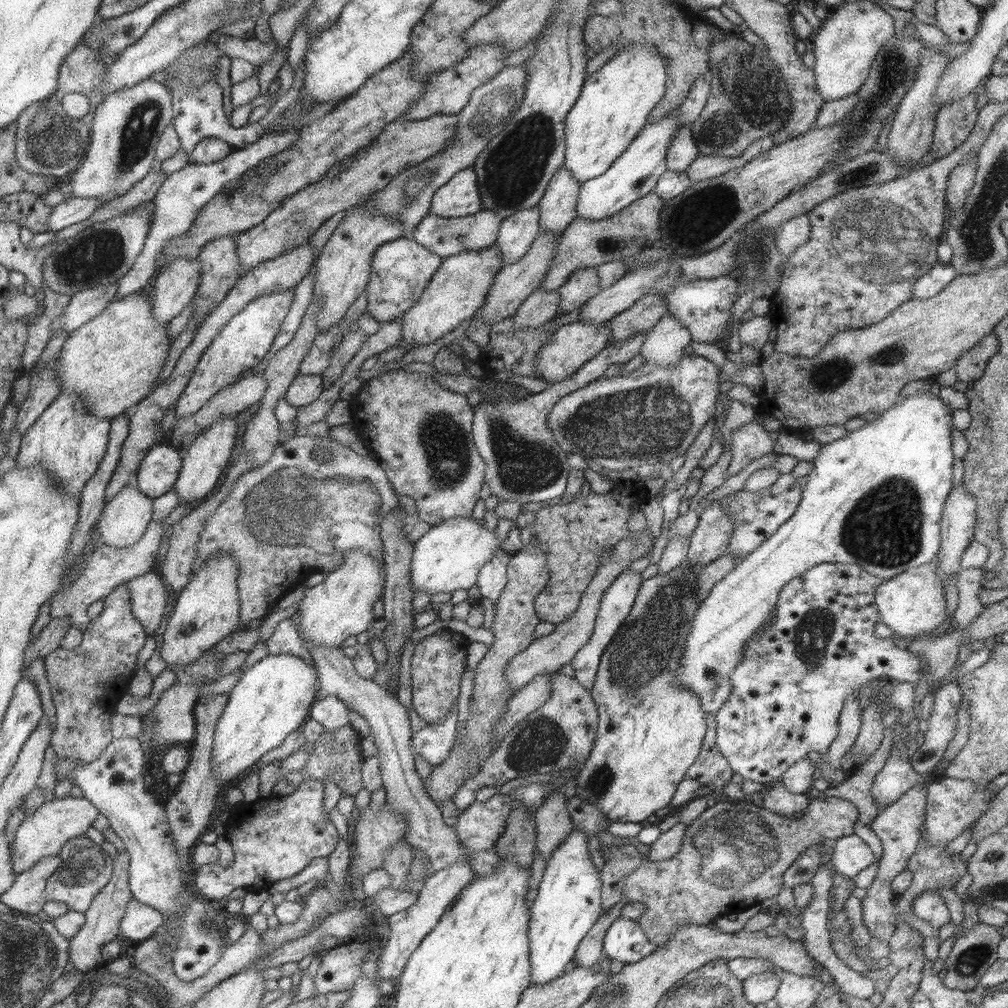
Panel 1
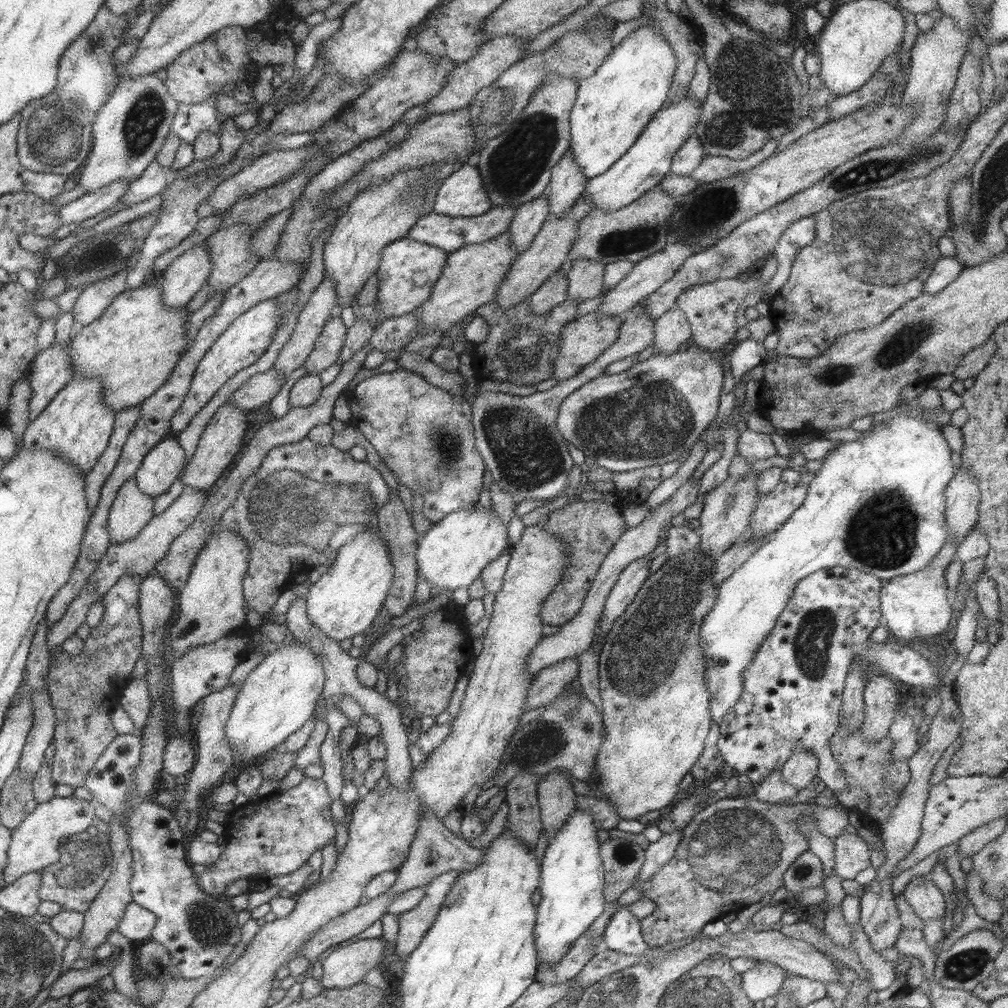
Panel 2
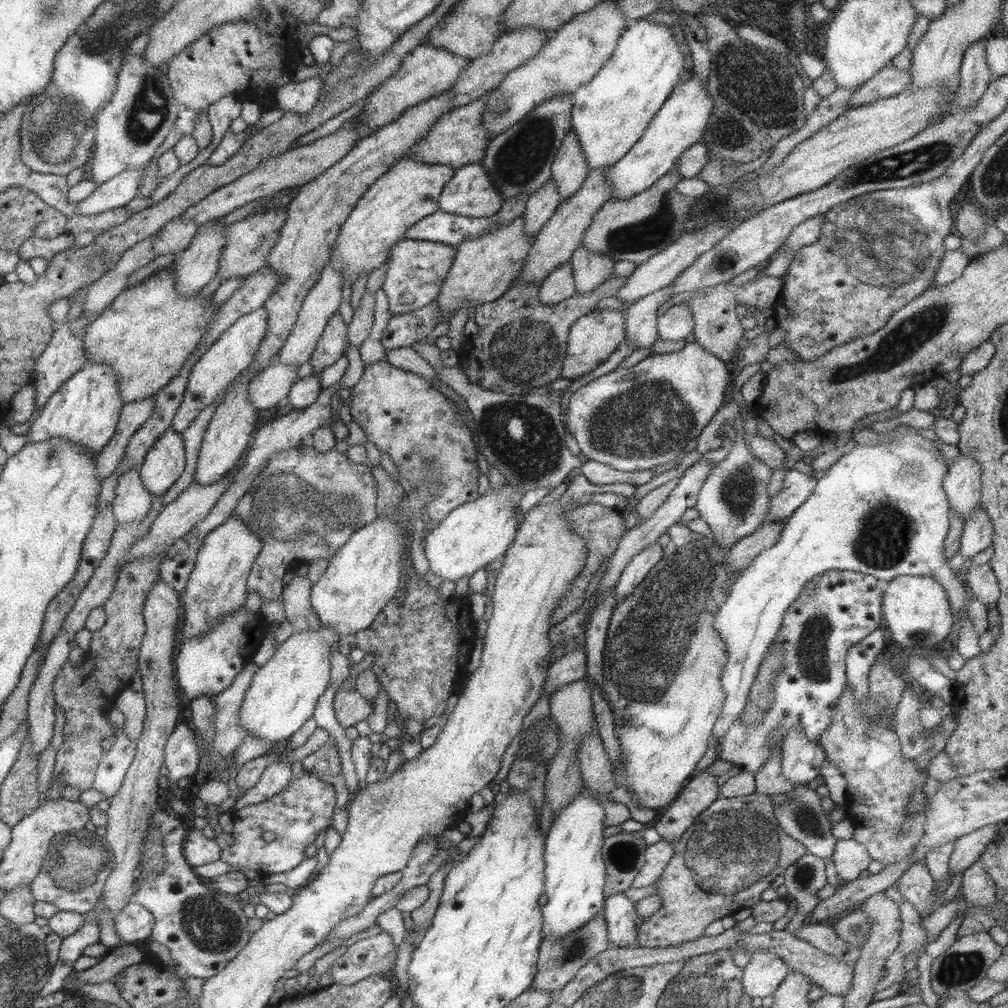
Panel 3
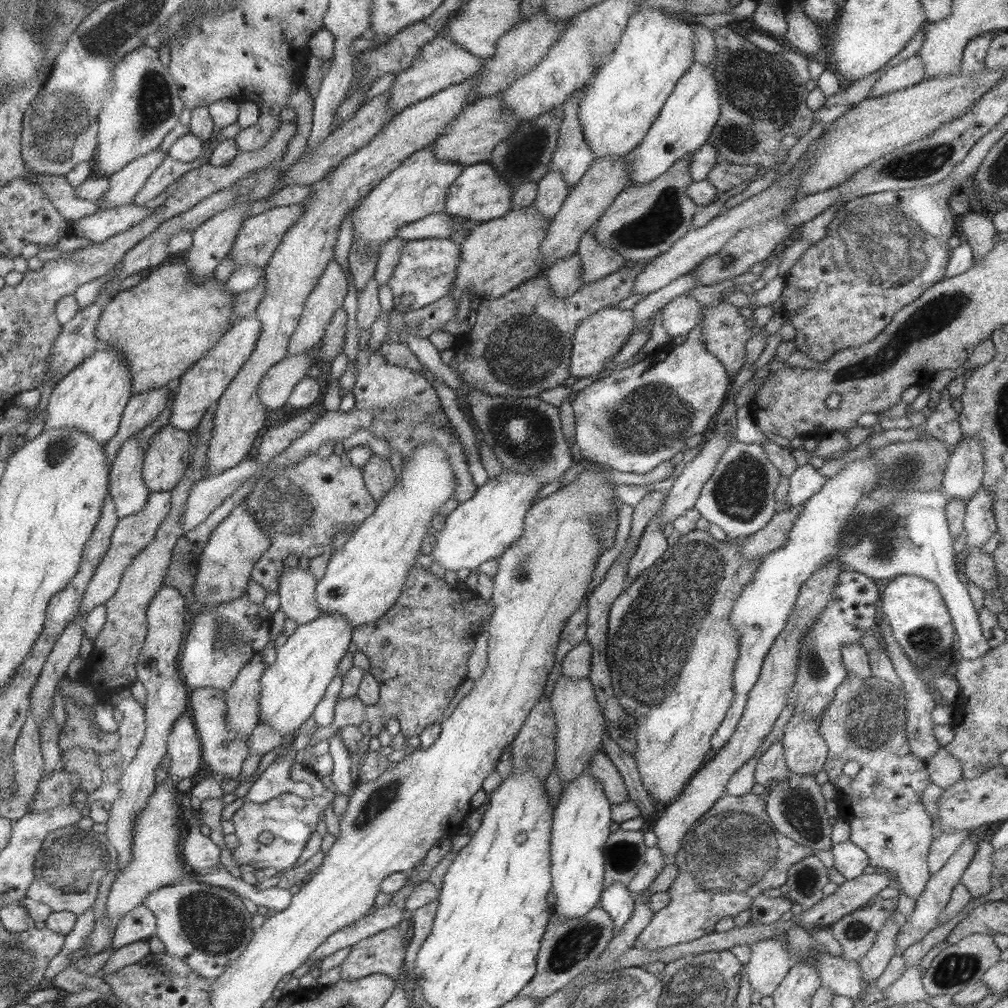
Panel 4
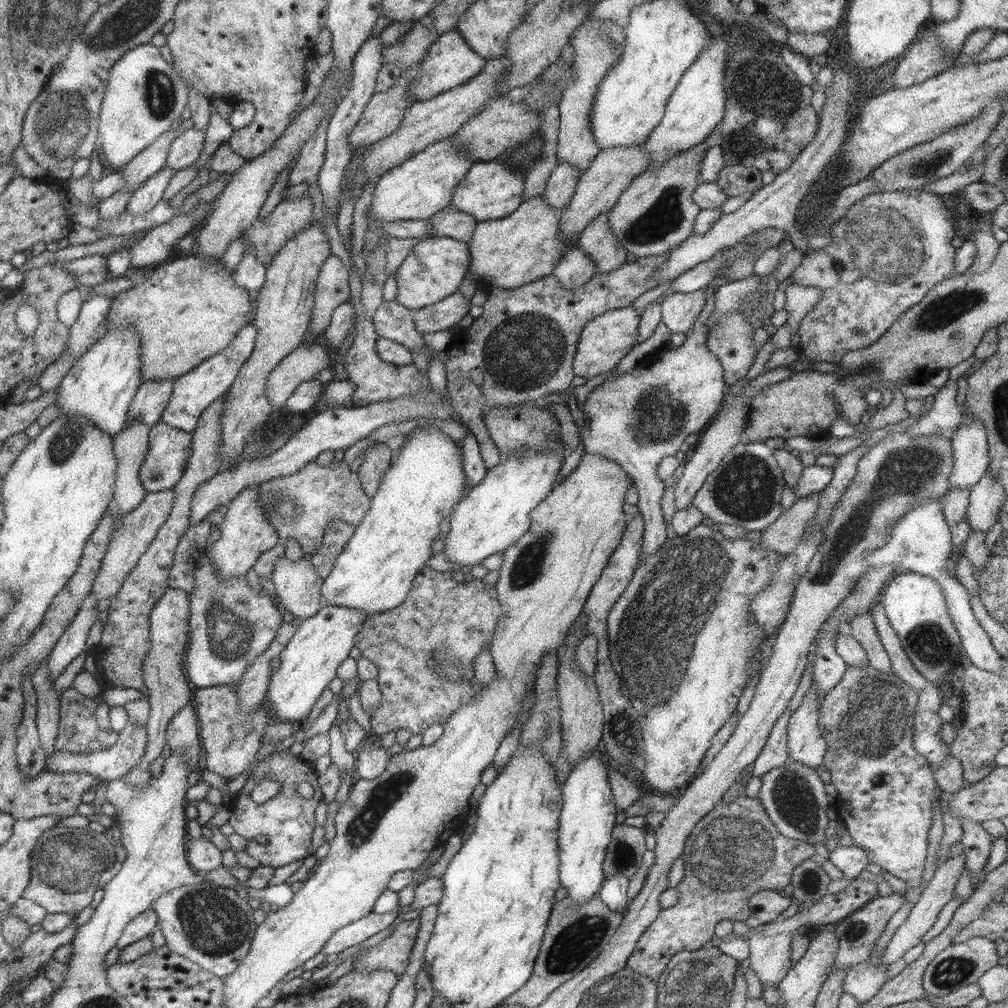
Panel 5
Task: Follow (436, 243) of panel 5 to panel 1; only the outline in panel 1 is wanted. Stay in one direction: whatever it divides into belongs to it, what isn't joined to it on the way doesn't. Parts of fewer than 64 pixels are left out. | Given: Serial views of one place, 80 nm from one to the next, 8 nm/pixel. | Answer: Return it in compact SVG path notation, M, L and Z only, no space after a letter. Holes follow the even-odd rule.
M401 236L383 243L371 258L371 273L364 290L367 292L365 310L369 316L379 324L401 317L403 312L411 308L413 303L417 303L417 299L423 295L425 285L437 272L441 260L441 257L435 256L412 238Z

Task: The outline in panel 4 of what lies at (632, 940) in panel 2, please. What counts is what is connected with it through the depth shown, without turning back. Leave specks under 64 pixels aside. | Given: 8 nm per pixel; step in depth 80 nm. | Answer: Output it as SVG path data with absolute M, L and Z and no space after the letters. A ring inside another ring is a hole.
M617 882L604 888L598 904L613 921L615 934L633 910L633 894L627 891L626 886L623 886L621 882Z

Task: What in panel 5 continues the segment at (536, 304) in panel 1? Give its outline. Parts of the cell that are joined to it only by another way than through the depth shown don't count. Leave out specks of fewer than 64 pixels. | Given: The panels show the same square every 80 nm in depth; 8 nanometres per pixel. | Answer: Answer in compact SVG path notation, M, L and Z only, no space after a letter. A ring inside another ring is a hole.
M569 249L561 256L561 261L551 271L551 276L561 284L561 288L572 290L579 288L595 275L595 264L581 249Z

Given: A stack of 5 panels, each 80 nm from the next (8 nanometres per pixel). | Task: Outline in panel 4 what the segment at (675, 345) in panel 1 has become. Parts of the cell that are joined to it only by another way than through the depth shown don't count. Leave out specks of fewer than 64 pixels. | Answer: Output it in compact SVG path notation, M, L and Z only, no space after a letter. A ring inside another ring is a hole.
M679 296L665 304L661 309L661 326L663 331L673 340L685 336L699 322L701 308L691 296Z

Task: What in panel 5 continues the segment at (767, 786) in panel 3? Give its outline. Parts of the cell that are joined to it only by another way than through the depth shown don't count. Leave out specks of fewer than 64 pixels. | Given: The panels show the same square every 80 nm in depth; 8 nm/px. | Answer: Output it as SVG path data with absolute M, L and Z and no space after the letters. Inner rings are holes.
M785 709L775 721L763 750L751 764L752 776L761 778L771 768L779 768L781 764L785 764L788 758L786 738L789 717L789 710Z

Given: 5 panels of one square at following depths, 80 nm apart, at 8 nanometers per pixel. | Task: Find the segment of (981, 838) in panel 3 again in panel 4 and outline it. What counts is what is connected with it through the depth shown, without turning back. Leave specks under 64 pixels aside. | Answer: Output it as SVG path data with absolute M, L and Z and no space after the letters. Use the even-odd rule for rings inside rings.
M970 835L955 849L955 852L945 861L945 864L935 874L931 875L927 884L925 884L925 890L921 892L920 896L914 900L915 906L911 911L911 914L906 918L904 925L900 926L898 933L894 940L894 947L896 951L894 954L901 954L901 952L919 942L925 934L932 928L935 928L938 924L939 913L945 908L949 896L953 891L953 888L959 883L965 867L969 864L973 853L975 852L976 838L970 838Z

